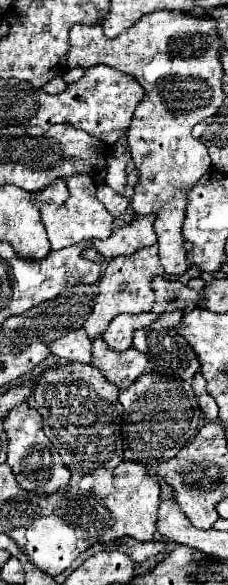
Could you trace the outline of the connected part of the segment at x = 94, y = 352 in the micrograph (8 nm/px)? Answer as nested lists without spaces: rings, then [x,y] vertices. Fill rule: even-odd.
[[[95,338],[91,346],[91,364],[101,370],[101,374],[113,382],[117,388],[129,388],[137,376],[151,372],[149,360],[135,348],[129,348],[121,354],[109,350],[101,338]]]

